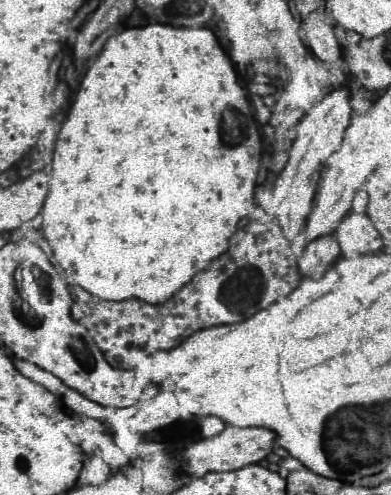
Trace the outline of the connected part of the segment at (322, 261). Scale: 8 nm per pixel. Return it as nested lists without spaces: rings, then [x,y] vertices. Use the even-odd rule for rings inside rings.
[[[323,235],[307,243],[303,255],[299,257],[299,271],[305,277],[321,277],[333,261],[341,257],[341,247],[335,239],[335,235]]]

